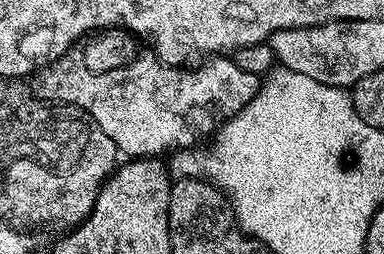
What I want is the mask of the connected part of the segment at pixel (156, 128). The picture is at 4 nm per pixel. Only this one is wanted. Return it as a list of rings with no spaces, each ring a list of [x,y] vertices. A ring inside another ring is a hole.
[[[131,33],[126,38],[116,38],[116,42],[110,42],[110,50],[106,50],[106,54],[110,54],[110,58],[106,58],[110,66],[114,66],[114,62],[122,66],[122,62],[125,62],[127,70],[117,74],[86,74],[86,66],[90,66],[90,62],[94,62],[98,54],[86,54],[86,50],[79,44],[71,53],[57,58],[54,63],[42,67],[33,75],[33,93],[47,104],[74,106],[77,110],[84,110],[92,121],[104,128],[105,134],[114,141],[118,151],[126,153],[127,150],[131,159],[162,156],[165,150],[177,152],[201,143],[198,142],[201,138],[209,139],[216,128],[234,118],[250,103],[260,85],[259,75],[244,72],[244,68],[237,66],[230,56],[210,56],[198,64],[203,66],[195,65],[193,68],[168,66],[158,59],[153,50],[139,44]],[[74,66],[82,66],[82,74],[74,74]]]

